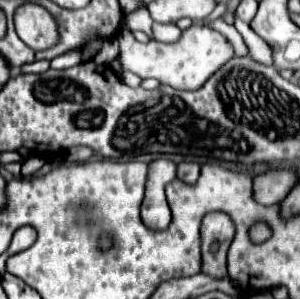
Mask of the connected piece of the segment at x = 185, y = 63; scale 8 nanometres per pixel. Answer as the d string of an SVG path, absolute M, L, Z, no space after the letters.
M191 25L189 29L183 31L181 39L175 43L159 43L159 41L149 41L149 43L139 43L129 29L123 29L117 35L121 53L121 65L125 71L131 71L139 75L141 79L153 77L161 85L169 85L179 91L195 91L199 89L215 71L219 71L233 55L233 45L217 31L213 31L207 25Z

